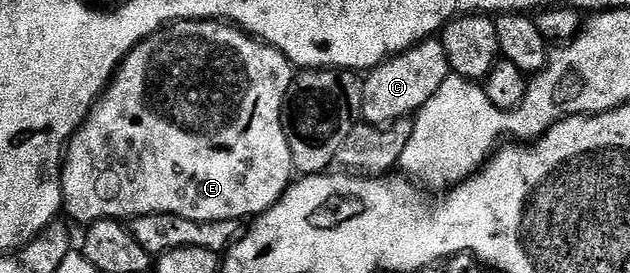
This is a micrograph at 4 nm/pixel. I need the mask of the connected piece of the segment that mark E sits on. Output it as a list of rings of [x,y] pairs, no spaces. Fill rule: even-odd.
[[[183,21],[183,22],[181,22],[181,23],[172,23],[172,24],[169,24],[169,25],[167,25],[167,26],[165,26],[165,27],[163,27],[163,28],[162,28],[162,30],[160,30],[160,31],[158,31],[158,32],[157,32],[157,33],[156,33],[156,34],[154,34],[154,35],[150,35],[150,36],[149,36],[149,37],[147,37],[147,38],[146,38],[146,39],[145,39],[145,41],[143,41],[143,43],[141,43],[141,44],[140,44],[140,45],[138,45],[138,46],[136,46],[136,47],[134,47],[134,48],[133,48],[133,50],[131,50],[131,51],[130,51],[130,52],[129,52],[129,54],[127,54],[127,55],[126,55],[126,57],[125,57],[125,59],[124,59],[124,61],[123,61],[123,62],[122,62],[122,64],[120,64],[120,65],[119,65],[119,67],[118,67],[118,71],[117,71],[117,72],[116,72],[116,74],[114,74],[114,78],[113,78],[113,79],[111,79],[111,80],[110,80],[110,83],[109,83],[109,85],[108,85],[108,86],[107,86],[107,87],[106,87],[106,91],[105,91],[105,93],[104,93],[104,94],[102,94],[102,97],[101,97],[101,99],[99,99],[99,100],[98,100],[98,102],[97,102],[97,103],[95,103],[95,104],[94,104],[94,108],[93,108],[93,109],[91,109],[91,111],[90,111],[90,116],[88,116],[88,118],[86,118],[86,119],[85,119],[85,121],[83,121],[83,123],[82,123],[82,127],[81,127],[81,129],[79,129],[79,130],[78,130],[78,131],[77,131],[77,132],[76,132],[76,134],[75,134],[75,135],[73,135],[73,136],[72,136],[72,138],[71,138],[71,139],[70,139],[70,141],[69,141],[69,143],[67,143],[67,144],[66,144],[66,149],[65,149],[65,152],[64,152],[64,162],[63,162],[63,165],[62,165],[62,187],[63,187],[63,198],[64,198],[64,211],[65,211],[65,214],[66,214],[66,215],[67,215],[67,216],[68,216],[68,215],[69,215],[69,214],[70,214],[70,215],[71,215],[71,217],[72,217],[72,218],[74,218],[74,219],[79,219],[79,221],[80,221],[80,222],[82,222],[82,225],[89,225],[89,224],[91,224],[91,223],[94,223],[94,222],[95,222],[95,221],[96,221],[96,220],[98,220],[98,219],[120,219],[120,220],[123,220],[123,221],[132,221],[132,220],[133,220],[133,219],[134,219],[134,218],[135,218],[135,216],[137,216],[137,215],[151,215],[151,214],[152,214],[152,213],[172,213],[172,214],[173,214],[173,215],[179,215],[179,216],[180,216],[180,217],[188,217],[188,218],[189,218],[189,219],[192,219],[192,220],[194,220],[194,221],[232,221],[232,220],[233,220],[233,219],[236,219],[236,220],[239,220],[239,221],[250,221],[250,220],[253,220],[253,219],[254,219],[254,218],[255,218],[255,217],[257,217],[257,216],[260,216],[260,215],[262,215],[262,214],[263,214],[263,213],[265,213],[265,211],[267,211],[267,210],[268,210],[268,209],[272,209],[272,205],[276,205],[276,204],[277,204],[277,203],[278,203],[278,202],[279,202],[279,201],[280,201],[280,199],[281,199],[281,198],[282,198],[282,197],[284,197],[284,193],[285,193],[285,192],[286,192],[286,190],[287,190],[287,189],[288,189],[288,188],[289,188],[289,187],[290,187],[290,185],[291,185],[291,183],[293,183],[293,182],[295,182],[295,179],[296,179],[296,168],[295,168],[295,165],[294,165],[294,148],[293,148],[293,146],[292,146],[292,139],[291,139],[291,136],[290,136],[290,135],[289,135],[289,134],[288,134],[288,131],[287,131],[287,135],[288,135],[288,136],[286,136],[286,131],[285,131],[285,129],[284,129],[284,128],[282,128],[282,110],[284,110],[284,109],[285,109],[285,107],[286,107],[286,110],[287,110],[287,107],[288,107],[288,96],[289,96],[289,95],[290,95],[290,94],[291,94],[291,91],[292,91],[292,88],[293,88],[293,85],[294,85],[294,76],[295,76],[295,74],[296,74],[296,71],[295,71],[295,68],[294,68],[294,67],[293,67],[293,66],[292,66],[292,64],[291,64],[291,62],[290,62],[290,60],[289,60],[289,59],[287,59],[287,57],[286,57],[286,54],[284,54],[284,53],[283,53],[283,51],[280,51],[280,50],[278,50],[278,48],[276,48],[276,47],[273,47],[273,46],[271,46],[271,45],[270,45],[270,44],[269,44],[269,43],[266,43],[266,42],[263,42],[263,41],[262,41],[262,39],[260,39],[260,38],[258,38],[258,37],[255,37],[255,36],[254,36],[254,35],[253,35],[253,34],[251,34],[251,32],[248,32],[248,31],[246,31],[246,30],[243,30],[243,29],[230,29],[230,30],[234,30],[234,31],[210,31],[210,27],[211,27],[211,24],[210,24],[210,23],[209,23],[209,22],[206,22],[206,21]]]

